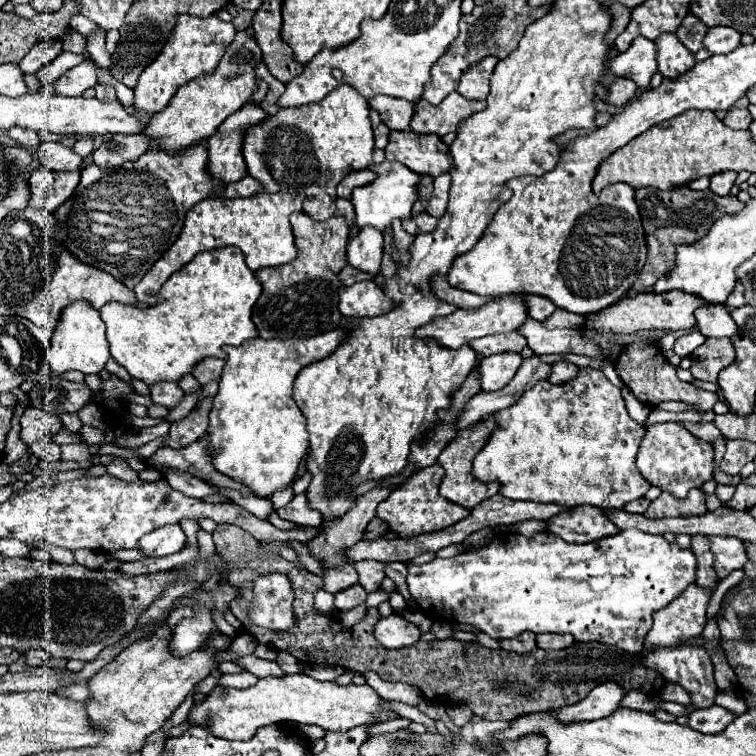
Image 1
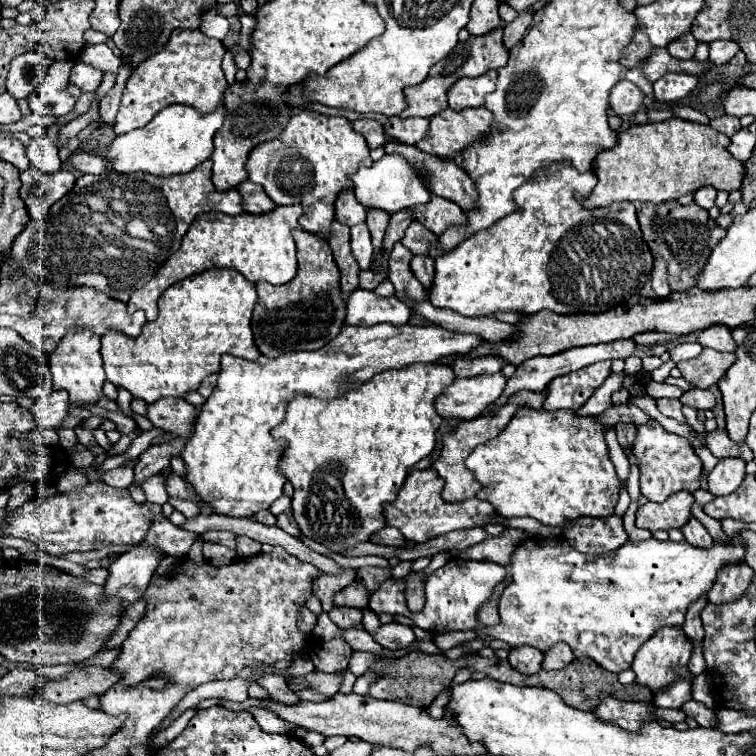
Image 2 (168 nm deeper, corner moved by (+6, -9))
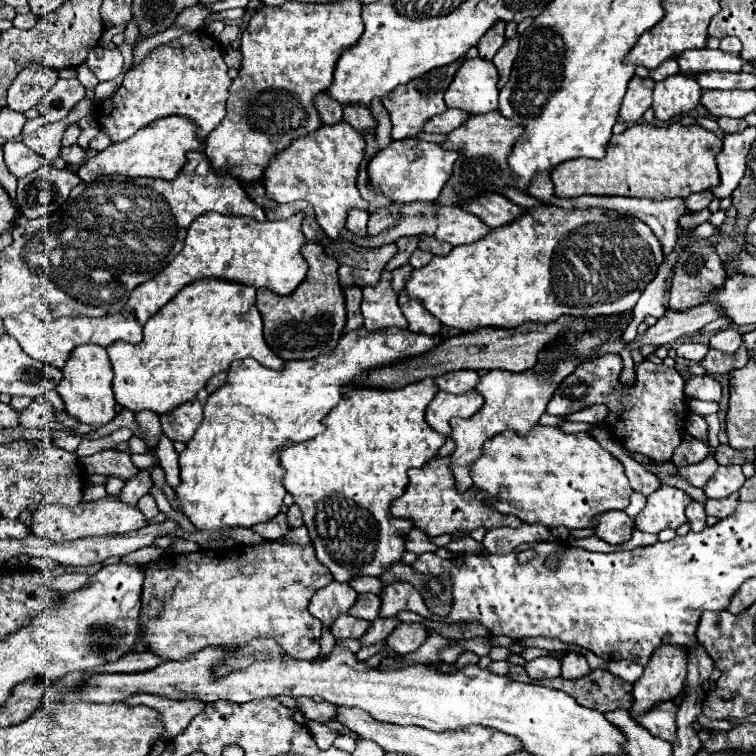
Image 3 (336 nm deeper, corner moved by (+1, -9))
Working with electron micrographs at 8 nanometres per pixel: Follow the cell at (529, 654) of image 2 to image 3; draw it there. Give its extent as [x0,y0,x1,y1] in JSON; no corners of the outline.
[524,656,560,680]

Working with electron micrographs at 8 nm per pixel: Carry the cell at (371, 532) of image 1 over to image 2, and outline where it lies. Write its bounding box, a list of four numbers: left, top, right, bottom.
[371,528,405,546]

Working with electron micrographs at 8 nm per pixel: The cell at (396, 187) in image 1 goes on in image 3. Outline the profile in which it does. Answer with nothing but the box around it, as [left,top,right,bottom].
[368,138,458,204]

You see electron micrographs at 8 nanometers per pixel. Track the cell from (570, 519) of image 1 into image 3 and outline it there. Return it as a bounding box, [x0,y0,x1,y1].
[594,512,634,544]

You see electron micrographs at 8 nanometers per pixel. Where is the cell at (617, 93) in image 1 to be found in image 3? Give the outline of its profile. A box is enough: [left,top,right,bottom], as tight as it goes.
[620,76,654,124]

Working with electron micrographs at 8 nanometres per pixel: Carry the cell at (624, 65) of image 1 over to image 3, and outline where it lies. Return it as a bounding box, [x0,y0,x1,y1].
[678,50,744,74]

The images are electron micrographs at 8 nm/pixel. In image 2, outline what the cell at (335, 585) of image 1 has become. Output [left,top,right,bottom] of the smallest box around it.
[335,582,369,610]

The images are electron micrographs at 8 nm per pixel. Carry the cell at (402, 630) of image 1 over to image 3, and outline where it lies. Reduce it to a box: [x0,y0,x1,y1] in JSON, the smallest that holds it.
[386,624,428,656]

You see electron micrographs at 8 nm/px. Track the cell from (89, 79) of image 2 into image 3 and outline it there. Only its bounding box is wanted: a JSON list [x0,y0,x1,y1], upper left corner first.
[86,46,124,82]

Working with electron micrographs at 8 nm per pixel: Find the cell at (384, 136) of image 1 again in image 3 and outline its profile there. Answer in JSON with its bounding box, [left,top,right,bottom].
[344,104,376,134]

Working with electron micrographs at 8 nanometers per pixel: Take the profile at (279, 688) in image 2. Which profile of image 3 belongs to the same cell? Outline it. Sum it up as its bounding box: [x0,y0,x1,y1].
[298,698,336,722]

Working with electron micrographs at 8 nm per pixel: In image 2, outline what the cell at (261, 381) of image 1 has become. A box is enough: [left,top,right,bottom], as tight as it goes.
[181,324,481,518]

